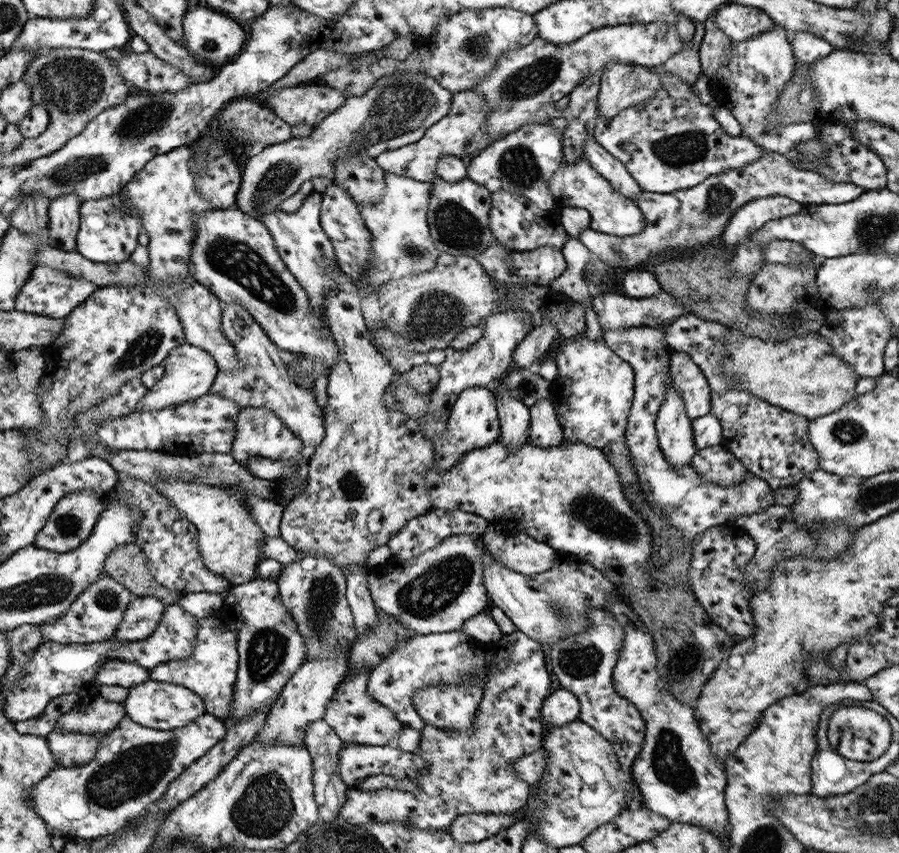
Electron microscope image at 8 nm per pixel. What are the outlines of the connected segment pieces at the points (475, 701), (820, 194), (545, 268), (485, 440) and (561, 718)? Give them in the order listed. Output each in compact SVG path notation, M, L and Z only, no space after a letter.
M474 677L461 685L430 685L417 690L412 697L412 704L418 716L428 725L441 729L467 731L473 729L473 720L483 697L482 679Z
M774 151L766 152L764 155L752 164L743 166L737 170L728 170L722 174L716 174L708 177L704 182L693 186L686 190L678 190L673 193L657 193L657 192L643 192L635 196L634 202L638 208L644 213L647 223L642 232L634 236L612 236L603 232L596 232L590 227L585 228L579 236L580 242L589 248L598 258L612 267L622 266L622 268L629 268L629 270L648 269L653 259L661 254L673 253L676 258L678 252L696 252L701 250L704 244L708 244L714 236L721 236L724 232L731 216L738 208L744 206L751 200L757 198L766 198L770 196L784 196L795 200L802 210L812 210L814 206L822 206L823 204L842 204L851 200L856 200L865 188L860 188L855 184L848 182L834 182L828 180L814 171L802 170L793 167L789 162L787 154L778 154Z
M544 246L530 251L509 254L509 268L520 278L545 286L566 270L567 262L561 250Z
M473 386L464 389L464 392L457 396L456 402L449 409L446 434L442 434L438 442L433 442L435 462L433 468L447 470L458 464L467 452L497 443L500 437L500 421L497 416L497 399L492 389L487 386Z
M560 688L544 699L540 714L544 728L562 726L579 718L580 701L569 690Z

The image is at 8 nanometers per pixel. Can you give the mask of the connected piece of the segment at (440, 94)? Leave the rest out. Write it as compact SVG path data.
M423 72L385 76L375 82L364 96L350 95L340 108L332 111L306 138L295 136L280 144L268 145L242 166L237 207L256 220L263 220L280 203L290 199L303 182L314 176L334 176L333 166L340 157L368 156L393 151L412 144L426 130L442 120L451 109L453 94Z

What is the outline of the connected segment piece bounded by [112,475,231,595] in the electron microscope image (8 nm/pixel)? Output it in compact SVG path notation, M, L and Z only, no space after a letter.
M127 476L120 487L116 488L116 495L112 501L128 503L131 507L139 508L143 512L143 520L137 526L135 543L147 556L147 568L150 576L154 577L164 588L178 591L181 595L193 592L213 592L221 594L229 590L231 585L227 578L220 577L207 568L199 548L199 531L192 521L180 512L151 483L145 483L139 478Z

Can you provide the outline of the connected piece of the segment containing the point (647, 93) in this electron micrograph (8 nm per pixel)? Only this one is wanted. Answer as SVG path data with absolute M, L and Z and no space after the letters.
M606 63L600 78L597 107L606 118L616 116L624 108L645 104L661 88L658 73L632 63Z

